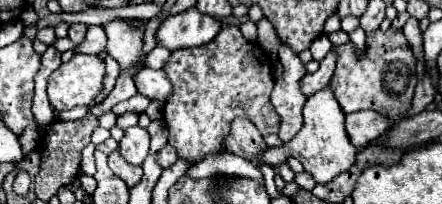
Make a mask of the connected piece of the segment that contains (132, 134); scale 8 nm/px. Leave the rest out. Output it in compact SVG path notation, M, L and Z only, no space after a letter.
M134 126L124 132L124 138L120 140L120 154L128 164L142 166L144 158L148 156L148 150L150 150L150 134L144 128Z

